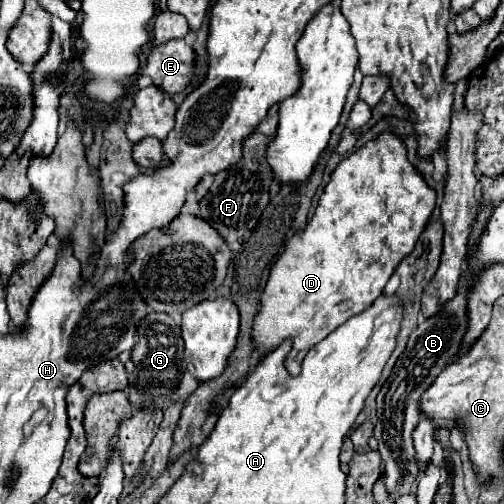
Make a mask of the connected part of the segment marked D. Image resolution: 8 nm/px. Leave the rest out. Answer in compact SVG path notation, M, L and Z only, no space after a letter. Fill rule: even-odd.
M382 133L340 161L340 165L330 175L314 217L306 223L304 231L298 231L290 237L284 253L272 267L268 285L260 297L260 313L256 315L256 325L252 325L252 339L256 349L262 345L260 355L268 355L284 339L292 339L292 349L286 355L284 365L290 375L300 373L302 359L312 345L328 337L350 317L368 309L382 295L382 289L398 263L414 249L434 205L436 193L410 165L406 159L404 143L392 133Z

